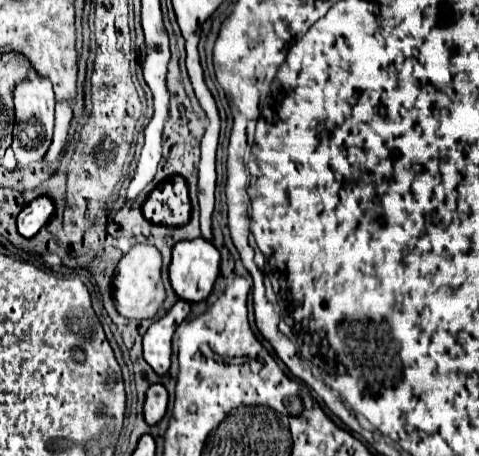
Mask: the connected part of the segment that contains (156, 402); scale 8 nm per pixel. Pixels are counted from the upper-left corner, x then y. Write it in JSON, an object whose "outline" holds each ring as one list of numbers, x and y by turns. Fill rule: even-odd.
{"outline":[[156,383,156,385,150,385,148,391,146,391,146,401,144,401,144,421,148,425,156,425,164,413,166,413,166,405,168,405,168,393,166,389]]}

